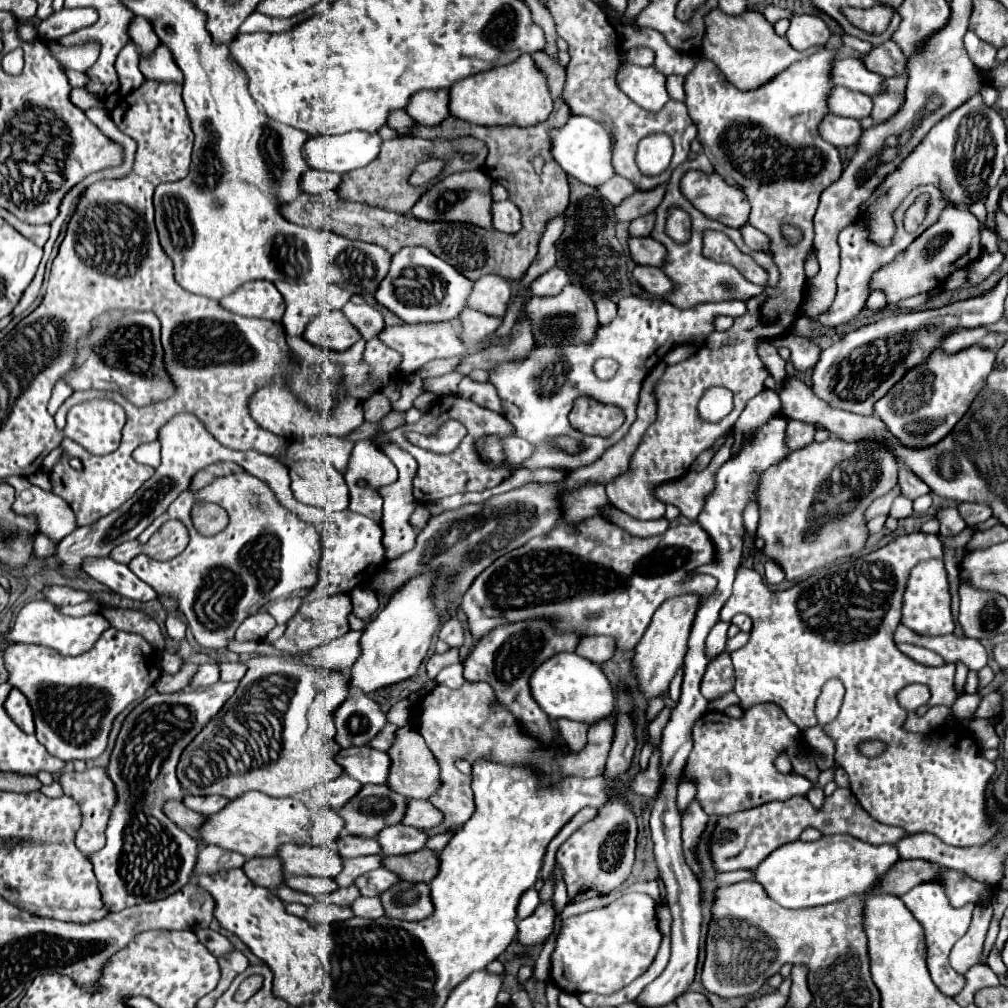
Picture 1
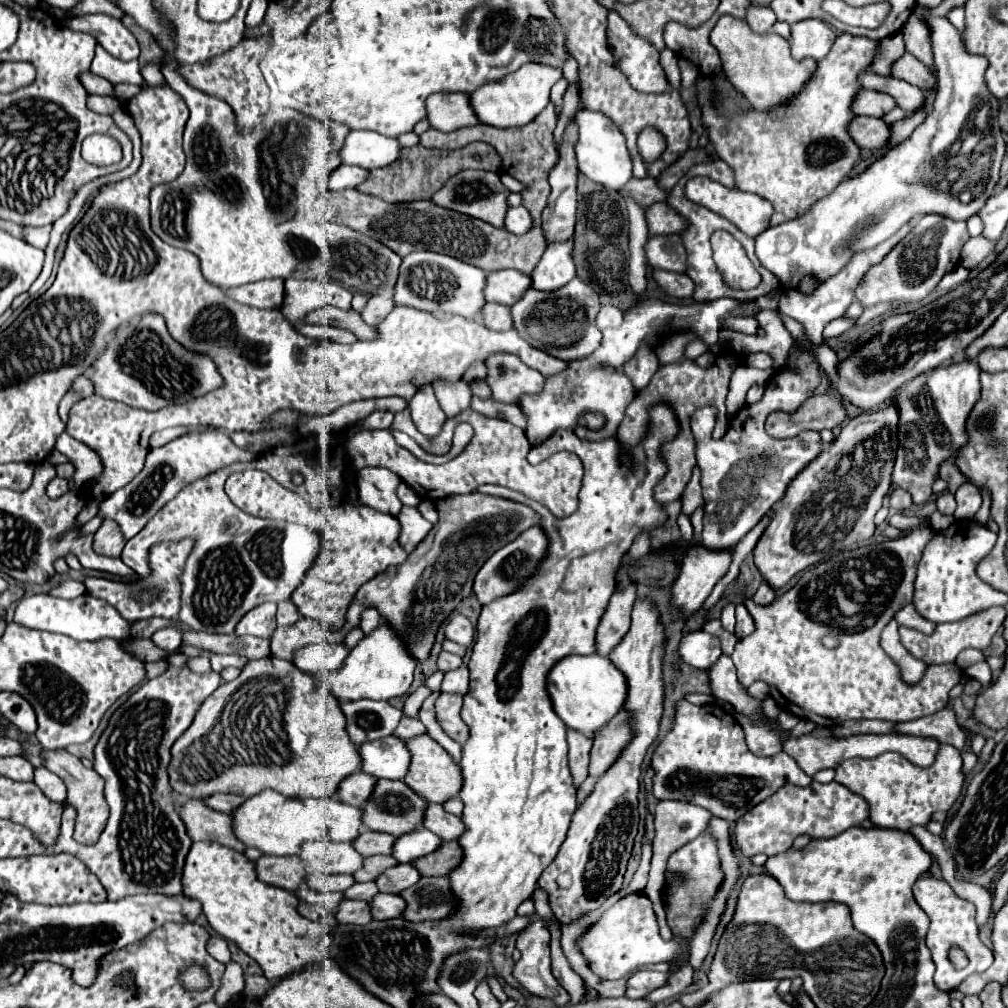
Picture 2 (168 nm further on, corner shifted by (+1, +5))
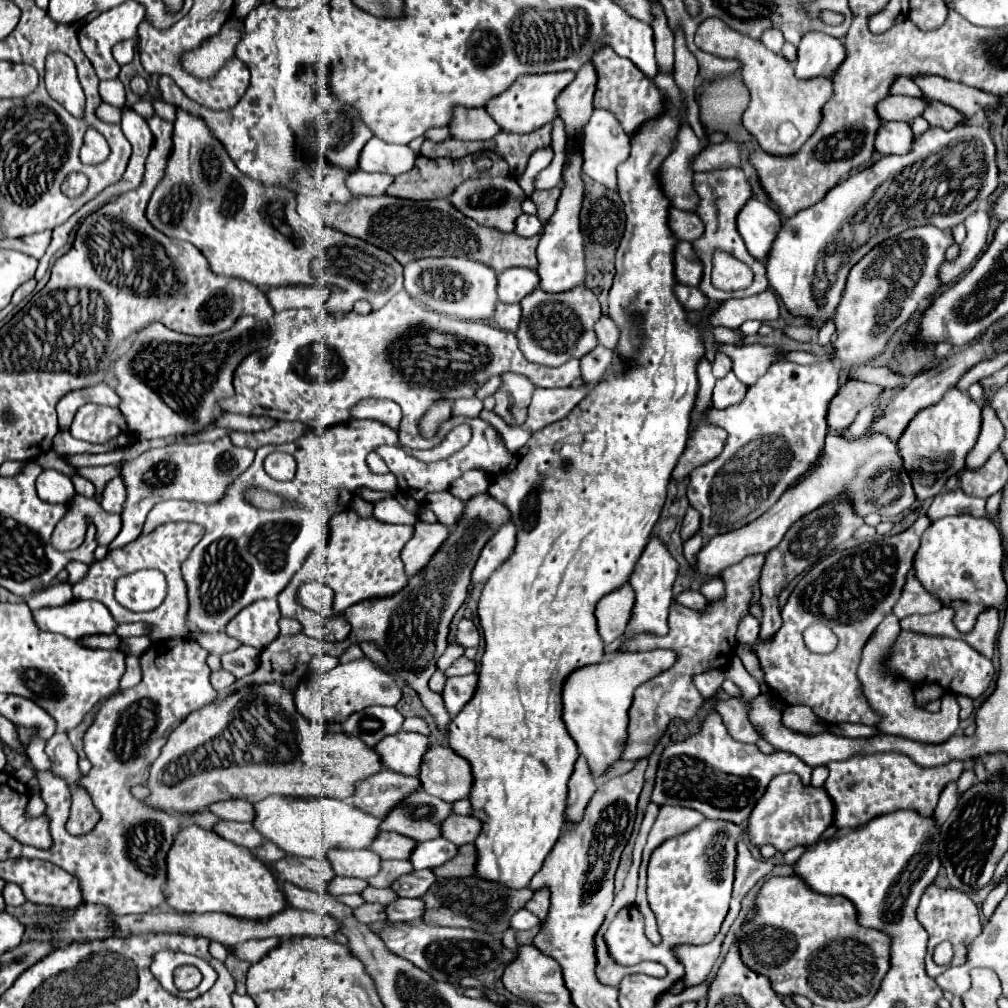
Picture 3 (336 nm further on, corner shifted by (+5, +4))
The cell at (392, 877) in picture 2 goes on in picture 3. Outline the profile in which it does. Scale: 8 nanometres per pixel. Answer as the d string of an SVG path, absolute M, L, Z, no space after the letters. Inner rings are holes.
M414 870L412 874L404 874L404 878L398 878L396 882L392 882L390 888L400 898L420 898L434 880L436 876L432 874L432 870Z

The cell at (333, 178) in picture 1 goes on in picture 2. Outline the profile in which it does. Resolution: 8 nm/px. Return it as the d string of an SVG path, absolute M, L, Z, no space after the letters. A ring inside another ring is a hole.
M340 165L340 169L332 171L332 175L328 179L328 189L334 189L334 191L354 189L356 185L364 183L368 177L370 177L368 169L360 169L360 167L352 167L352 165Z

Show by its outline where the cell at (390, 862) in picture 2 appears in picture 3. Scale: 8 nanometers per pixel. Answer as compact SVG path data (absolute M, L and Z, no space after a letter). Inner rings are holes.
M384 860L380 866L380 874L368 878L370 886L388 888L398 876L412 872L412 864L408 860Z

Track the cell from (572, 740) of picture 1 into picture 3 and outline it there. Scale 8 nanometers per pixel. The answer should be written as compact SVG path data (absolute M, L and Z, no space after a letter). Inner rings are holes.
M580 754L574 764L574 774L568 782L568 808L566 808L568 820L574 822L582 818L582 812L594 792L596 792L596 782L588 770L588 762L584 762L584 756Z

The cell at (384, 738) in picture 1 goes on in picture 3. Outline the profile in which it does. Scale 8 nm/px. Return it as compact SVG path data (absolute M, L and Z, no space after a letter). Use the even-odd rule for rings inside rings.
M406 718L404 724L402 724L402 730L418 732L418 734L424 734L424 736L430 734L430 730L428 730L428 726L426 726L426 722L422 718Z

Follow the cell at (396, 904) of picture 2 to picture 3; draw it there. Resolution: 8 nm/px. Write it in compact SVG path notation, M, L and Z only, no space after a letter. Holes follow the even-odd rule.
M396 898L394 902L386 904L386 918L388 918L388 922L394 922L394 924L414 922L422 916L422 912L424 912L424 902L418 898L414 898L414 900Z

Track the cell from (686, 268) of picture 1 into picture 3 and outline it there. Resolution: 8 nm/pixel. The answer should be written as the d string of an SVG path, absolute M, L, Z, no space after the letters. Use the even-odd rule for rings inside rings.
M732 166L732 168L724 168L724 170L712 170L712 172L698 172L694 174L694 190L700 198L700 206L696 206L696 214L700 214L702 222L706 222L706 232L692 242L696 246L696 254L700 254L700 262L704 262L704 274L702 274L702 282L698 286L698 290L708 298L708 300L716 300L716 302L724 302L728 298L734 298L732 292L722 292L716 290L710 282L710 270L712 270L712 254L714 250L724 250L728 254L732 254L734 258L742 260L744 264L748 264L754 272L754 294L764 292L768 288L768 280L766 280L766 266L756 260L754 256L750 256L750 252L744 246L742 236L736 230L736 214L740 212L740 208L746 204L746 200L752 196L750 186L746 182L746 176L740 168Z

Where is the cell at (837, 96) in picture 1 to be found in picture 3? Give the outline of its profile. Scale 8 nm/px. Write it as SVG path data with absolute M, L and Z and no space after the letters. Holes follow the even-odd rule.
M888 96L878 106L878 118L880 120L900 120L910 122L912 118L920 116L924 110L924 102L920 98L910 96Z

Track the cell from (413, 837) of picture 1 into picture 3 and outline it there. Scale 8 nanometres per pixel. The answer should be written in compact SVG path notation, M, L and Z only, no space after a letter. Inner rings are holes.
M434 838L428 842L420 842L416 844L416 850L412 850L412 866L414 870L420 868L436 868L440 864L444 864L446 860L450 860L456 854L456 844L448 842L446 838Z

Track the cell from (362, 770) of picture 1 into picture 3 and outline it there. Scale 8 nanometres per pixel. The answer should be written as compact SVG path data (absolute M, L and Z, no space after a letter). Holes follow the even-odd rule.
M396 732L374 746L376 754L380 754L380 762L384 768L408 776L418 774L420 760L426 748L428 748L428 736L416 732Z

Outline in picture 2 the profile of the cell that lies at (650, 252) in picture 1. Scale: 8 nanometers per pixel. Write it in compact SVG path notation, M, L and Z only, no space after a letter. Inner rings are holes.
M654 235L646 245L648 263L654 269L664 269L672 273L686 273L686 249L680 235Z

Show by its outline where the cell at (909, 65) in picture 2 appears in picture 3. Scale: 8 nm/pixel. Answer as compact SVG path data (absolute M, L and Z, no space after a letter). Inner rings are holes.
M920 74L920 78L914 78L914 84L922 90L926 98L940 100L942 104L948 104L956 110L960 110L966 116L972 116L980 108L996 108L1002 100L986 94L982 90L958 84L958 82L948 82L944 78L936 78L934 74Z

